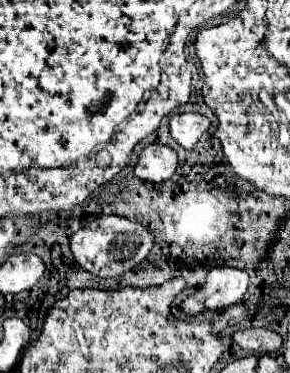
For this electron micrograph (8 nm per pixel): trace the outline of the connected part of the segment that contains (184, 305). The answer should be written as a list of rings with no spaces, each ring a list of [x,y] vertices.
[[[219,266],[207,276],[207,282],[197,294],[191,294],[181,302],[181,310],[197,314],[201,310],[219,310],[229,304],[237,304],[249,288],[249,274],[243,268]]]

